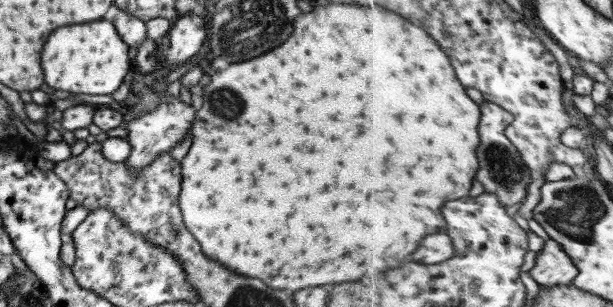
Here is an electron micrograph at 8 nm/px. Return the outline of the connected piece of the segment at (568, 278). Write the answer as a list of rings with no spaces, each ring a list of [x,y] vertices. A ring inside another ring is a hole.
[[[552,238],[539,251],[536,264],[528,272],[542,288],[572,284],[579,274],[578,267],[570,259],[570,255]]]

